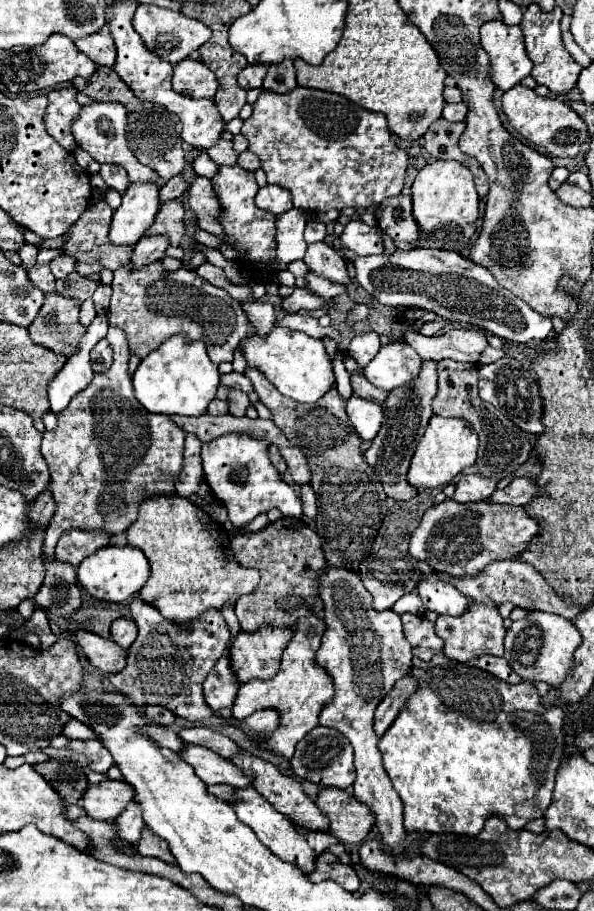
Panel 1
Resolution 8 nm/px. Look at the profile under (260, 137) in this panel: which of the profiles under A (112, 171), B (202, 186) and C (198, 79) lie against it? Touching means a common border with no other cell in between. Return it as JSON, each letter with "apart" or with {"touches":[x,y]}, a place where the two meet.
{"A":"apart","B":"apart","C":"apart"}

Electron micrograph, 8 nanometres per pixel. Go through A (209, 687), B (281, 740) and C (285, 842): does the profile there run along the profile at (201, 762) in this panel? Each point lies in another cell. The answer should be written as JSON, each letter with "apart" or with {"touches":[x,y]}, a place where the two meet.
{"A":"apart","B":"apart","C":{"touches":[243,788]}}

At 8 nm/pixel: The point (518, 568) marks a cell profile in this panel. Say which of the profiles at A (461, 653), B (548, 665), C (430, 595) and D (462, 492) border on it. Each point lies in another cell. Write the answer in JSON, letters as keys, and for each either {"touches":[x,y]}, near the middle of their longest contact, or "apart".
{"A":{"touches":[485,602]},"B":{"touches":[551,612]},"C":{"touches":[452,585]},"D":"apart"}

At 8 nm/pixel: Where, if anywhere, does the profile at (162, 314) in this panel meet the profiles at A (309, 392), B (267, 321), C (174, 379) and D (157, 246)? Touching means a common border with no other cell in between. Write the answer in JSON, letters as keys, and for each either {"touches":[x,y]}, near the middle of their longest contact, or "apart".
{"A":{"touches":[243,337]},"B":{"touches":[246,315]},"C":{"touches":[187,340]},"D":{"touches":[141,267]}}

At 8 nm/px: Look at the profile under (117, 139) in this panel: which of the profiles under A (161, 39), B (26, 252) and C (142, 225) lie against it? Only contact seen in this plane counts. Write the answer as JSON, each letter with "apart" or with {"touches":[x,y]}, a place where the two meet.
{"A":"apart","B":"apart","C":{"touches":[145,182]}}

